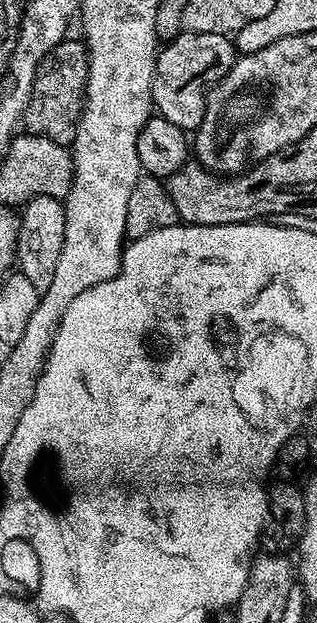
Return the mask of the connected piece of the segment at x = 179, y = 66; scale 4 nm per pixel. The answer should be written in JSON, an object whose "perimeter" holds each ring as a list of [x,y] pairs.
{"perimeter":[[[184,31],[155,57],[155,76],[151,86],[151,101],[154,110],[162,118],[173,121],[182,131],[191,133],[203,123],[207,111],[209,92],[216,83],[231,72],[237,58],[237,48],[226,35]]]}

